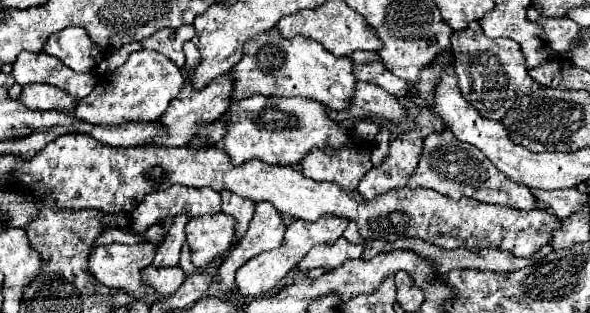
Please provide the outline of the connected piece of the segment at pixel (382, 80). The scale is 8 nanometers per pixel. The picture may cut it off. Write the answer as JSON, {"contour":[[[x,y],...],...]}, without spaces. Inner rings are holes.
{"contour":[[[353,52],[351,62],[353,62],[353,74],[355,74],[357,80],[377,84],[397,98],[405,96],[407,82],[403,78],[393,76],[385,68],[385,64],[379,60],[377,52]]]}

